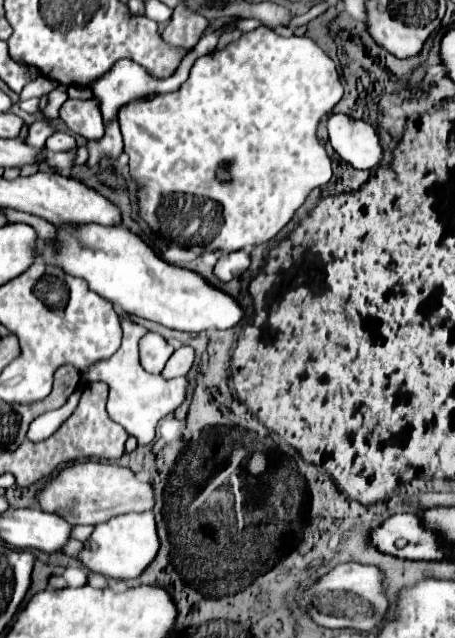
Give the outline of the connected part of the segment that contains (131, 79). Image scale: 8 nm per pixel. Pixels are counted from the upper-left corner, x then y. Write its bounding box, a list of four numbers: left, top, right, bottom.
[90,28,225,124]

